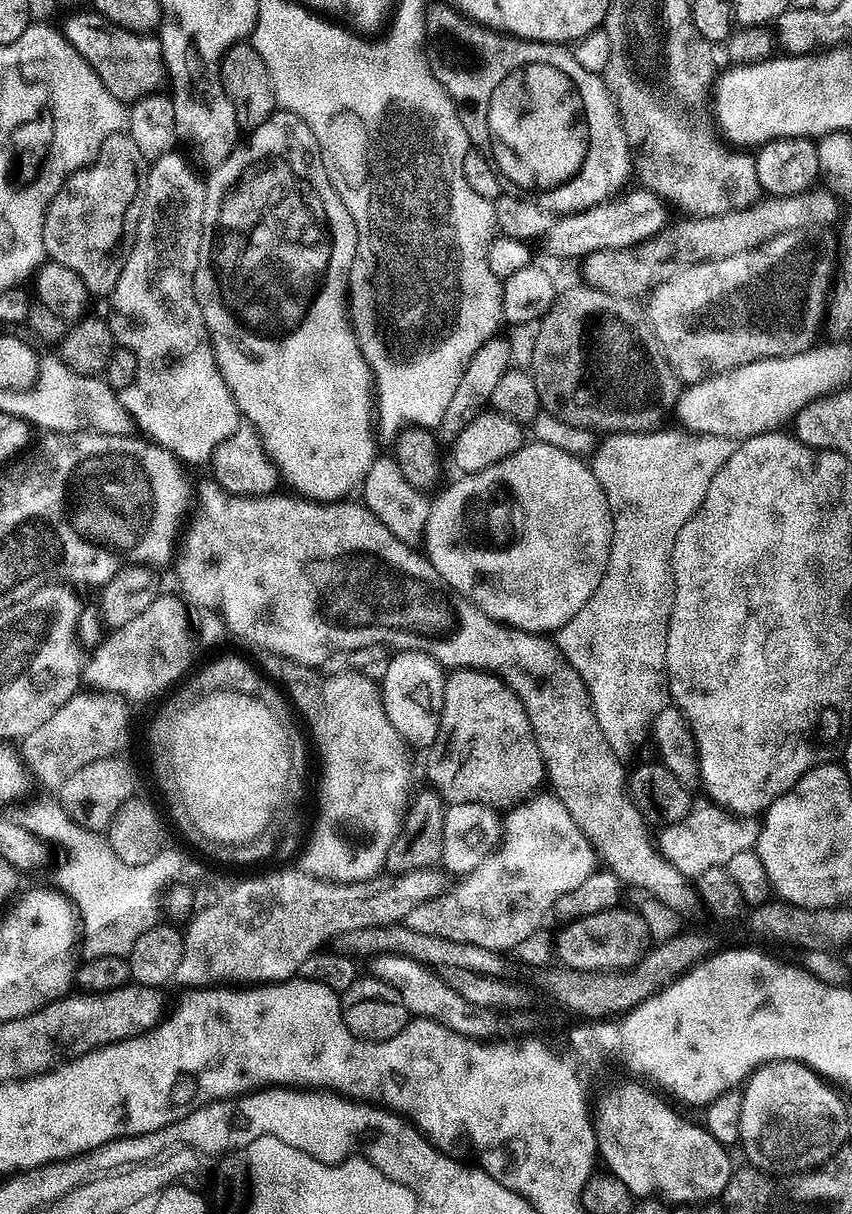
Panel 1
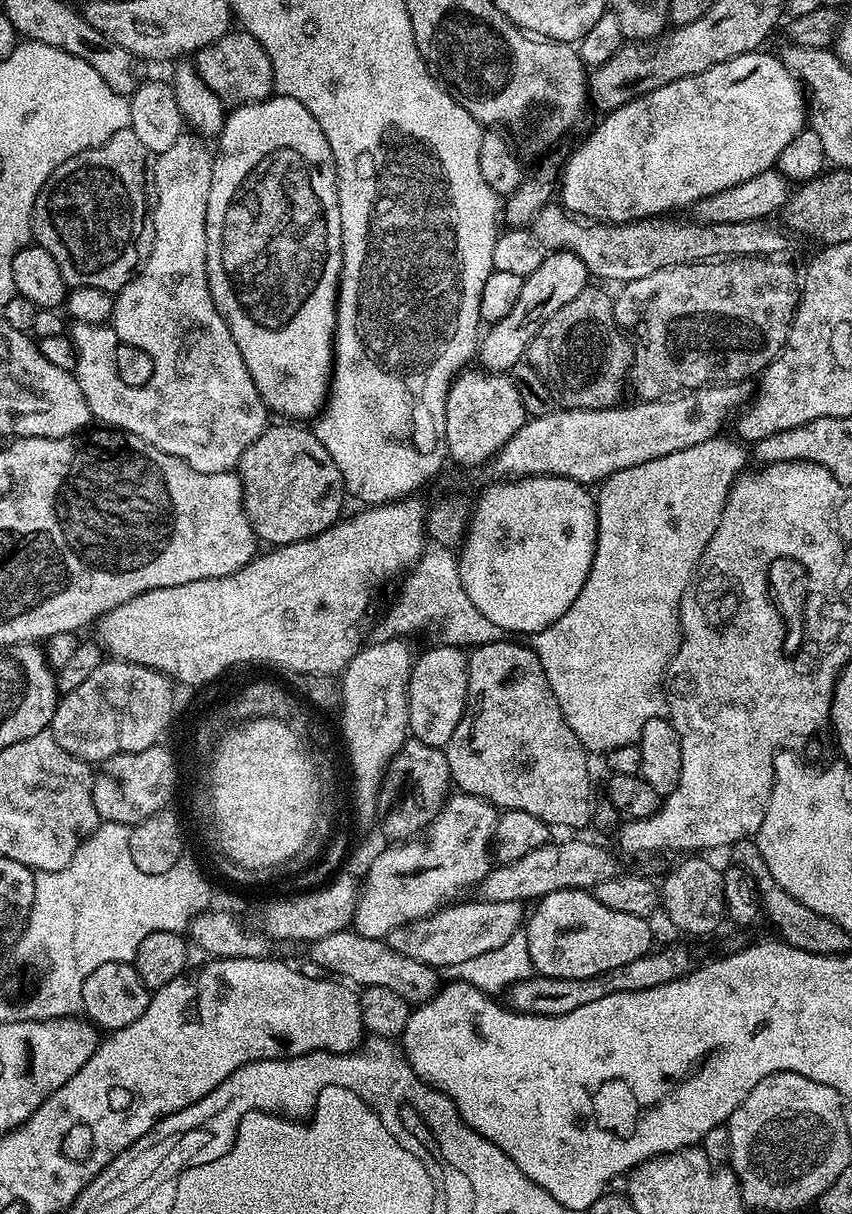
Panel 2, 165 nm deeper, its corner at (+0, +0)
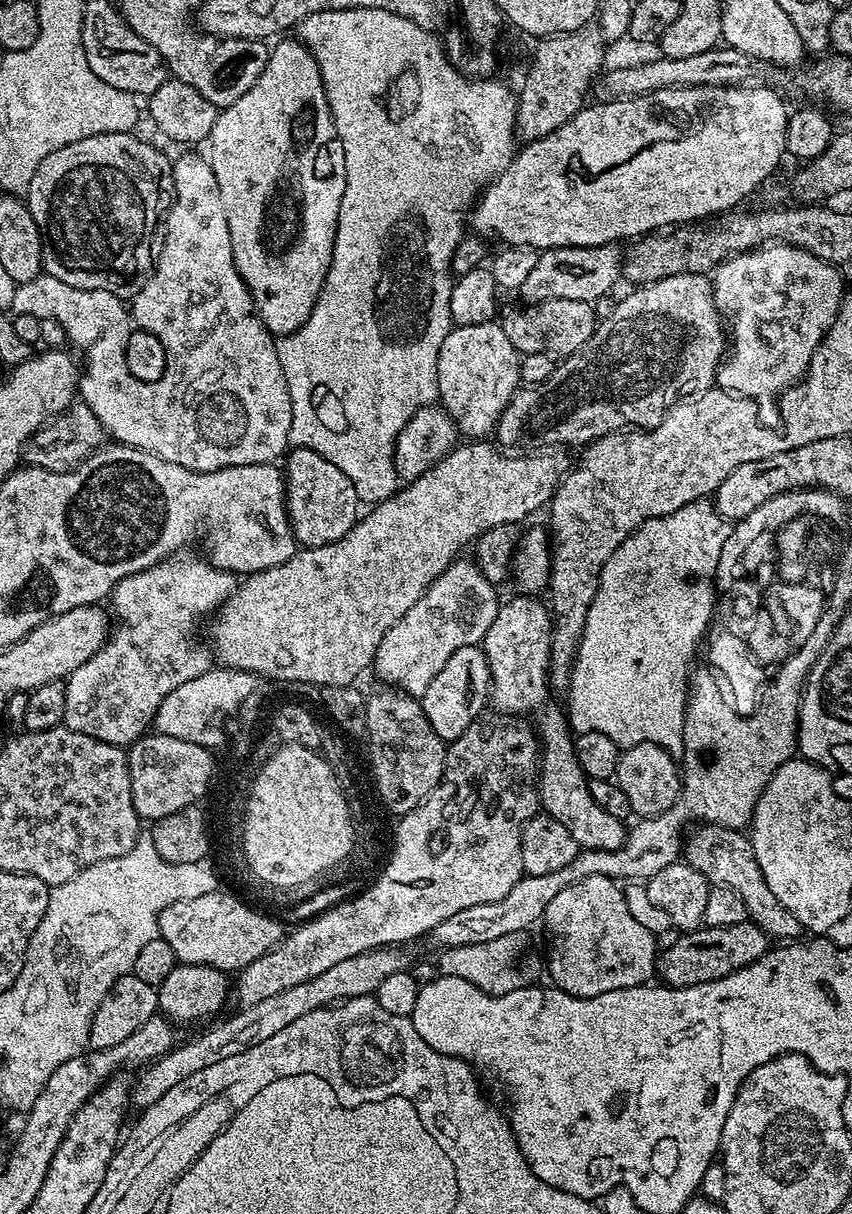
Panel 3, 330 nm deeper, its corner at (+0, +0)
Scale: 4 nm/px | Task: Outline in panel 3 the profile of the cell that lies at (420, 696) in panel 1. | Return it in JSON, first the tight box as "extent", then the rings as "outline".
{"extent":[419,646,492,742],"outline":[[[462,646],[462,650],[454,650],[450,654],[446,666],[434,674],[430,686],[426,686],[423,696],[419,697],[422,710],[434,726],[434,734],[446,742],[456,740],[466,731],[471,724],[481,719],[480,711],[484,704],[489,703],[492,691],[492,679],[490,678],[490,666],[486,662],[486,654],[480,646]]]}

